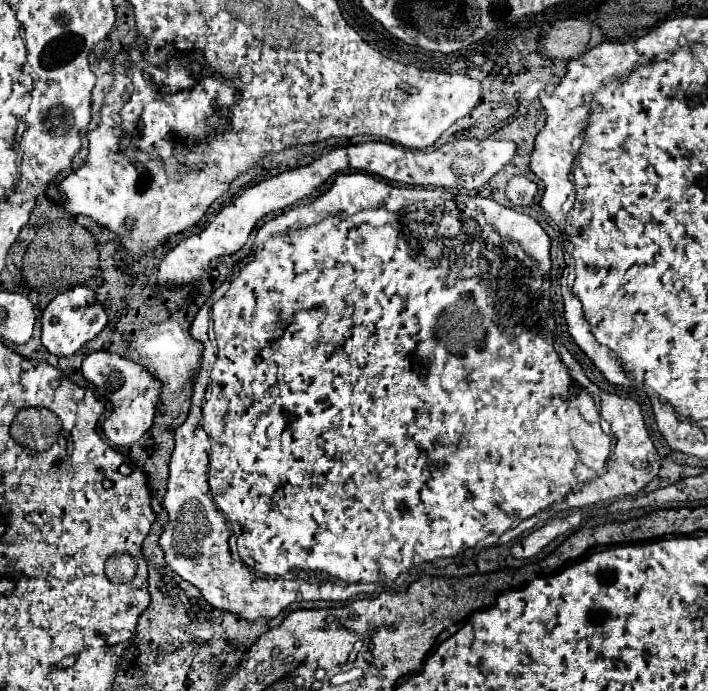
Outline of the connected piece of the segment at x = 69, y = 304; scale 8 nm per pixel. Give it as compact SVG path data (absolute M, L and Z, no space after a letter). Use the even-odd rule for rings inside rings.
M72 287L56 295L42 313L42 345L58 357L66 357L76 353L84 343L92 341L108 323L104 307L96 301L96 295L88 287Z

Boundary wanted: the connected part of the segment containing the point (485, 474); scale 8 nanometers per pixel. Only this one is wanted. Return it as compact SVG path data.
M340 173L320 197L316 197L308 205L292 207L290 211L268 221L258 231L256 241L266 242L254 247L254 259L238 273L236 279L232 279L230 289L222 299L218 299L213 305L212 301L206 301L200 307L190 327L192 337L202 341L204 345L204 361L194 379L194 395L188 419L176 429L176 447L170 457L170 477L164 495L164 507L168 511L170 521L164 533L160 535L160 547L166 555L166 563L184 581L198 587L202 597L212 607L232 611L246 621L258 621L260 617L274 619L282 609L286 609L294 601L314 601L314 599L336 601L336 583L322 585L310 583L326 579L340 579L344 583L360 583L360 581L366 583L366 575L374 571L374 563L378 563L378 571L374 571L374 579L370 579L374 593L402 591L418 579L416 577L418 571L430 577L464 577L474 573L496 571L508 563L506 547L482 547L456 555L458 549L462 551L462 547L474 547L480 539L488 537L490 533L498 533L496 534L498 542L502 533L508 531L514 521L528 521L526 529L528 531L539 521L550 519L559 512L584 509L571 507L587 508L586 505L638 493L640 489L646 487L646 483L650 483L658 475L660 459L646 431L640 405L630 397L602 393L597 385L584 377L586 375L583 369L580 369L578 361L568 353L568 349L562 343L554 342L552 347L552 333L548 331L546 325L546 309L542 295L544 275L540 271L542 265L550 265L550 239L546 231L540 227L540 223L530 215L518 213L512 207L505 207L488 197L468 195L456 189L428 190L422 187L400 187L384 183L366 173Z

